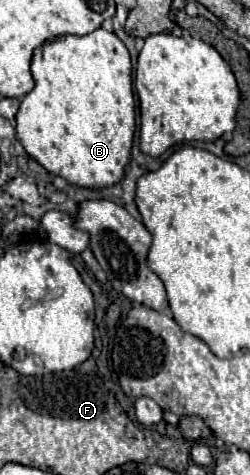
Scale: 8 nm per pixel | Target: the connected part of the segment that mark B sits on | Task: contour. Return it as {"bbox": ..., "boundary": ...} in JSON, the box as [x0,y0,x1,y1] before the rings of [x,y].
{"bbox":[17,28,135,188],"boundary":[[[97,28],[87,36],[61,36],[35,48],[31,58],[31,74],[35,88],[21,100],[17,120],[17,138],[27,154],[31,154],[47,172],[85,188],[113,186],[123,178],[125,164],[131,156],[135,134],[135,98],[131,82],[131,60],[125,44],[105,28]]]}

